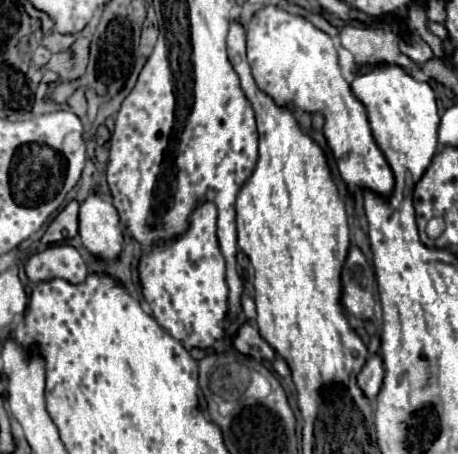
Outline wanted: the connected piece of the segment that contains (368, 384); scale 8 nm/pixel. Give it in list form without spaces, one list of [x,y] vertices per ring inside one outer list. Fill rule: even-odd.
[[[377,353],[367,359],[365,367],[361,369],[361,373],[357,377],[357,383],[369,399],[373,399],[379,393],[381,383],[383,383],[383,361]]]

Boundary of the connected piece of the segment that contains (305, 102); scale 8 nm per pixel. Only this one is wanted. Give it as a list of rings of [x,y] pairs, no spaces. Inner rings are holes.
[[[267,5],[257,11],[247,25],[247,59],[257,87],[279,107],[289,107],[295,113],[321,113],[325,117],[323,135],[327,147],[333,151],[349,197],[353,189],[369,189],[379,197],[391,195],[395,185],[393,171],[373,141],[365,107],[341,75],[337,49],[329,35],[301,15],[291,15],[275,5]]]

